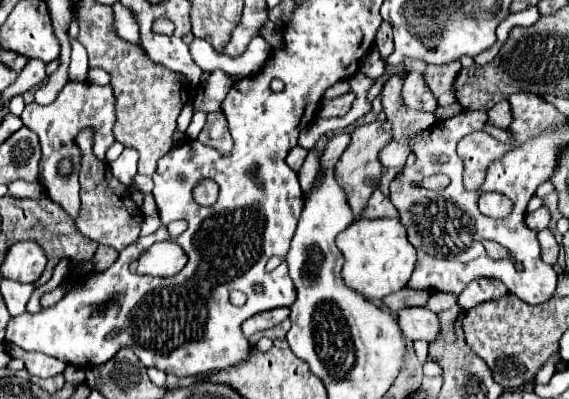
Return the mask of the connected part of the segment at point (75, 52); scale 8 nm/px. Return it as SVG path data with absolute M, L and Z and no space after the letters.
M72 40L72 60L70 60L68 76L70 80L86 80L86 72L88 72L86 50L80 46L78 40Z

